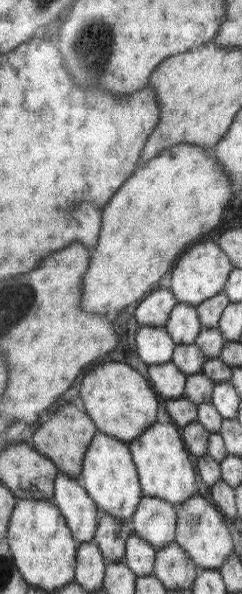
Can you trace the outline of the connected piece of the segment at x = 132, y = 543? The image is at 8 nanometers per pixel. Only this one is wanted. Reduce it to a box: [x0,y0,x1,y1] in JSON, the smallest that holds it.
[120,533,160,576]

